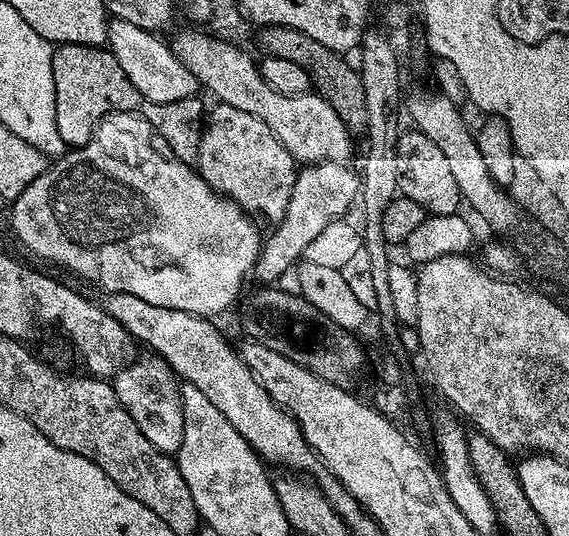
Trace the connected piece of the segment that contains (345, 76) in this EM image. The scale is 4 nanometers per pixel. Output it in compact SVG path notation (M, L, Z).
M264 26L257 31L258 46L268 58L283 58L292 60L292 64L300 64L310 73L312 86L316 93L328 104L332 104L334 111L344 120L351 131L361 131L368 120L368 112L364 108L364 84L362 78L353 65L345 62L343 55L336 50L324 48L324 44L316 44L312 36L300 32L296 28L287 26Z

